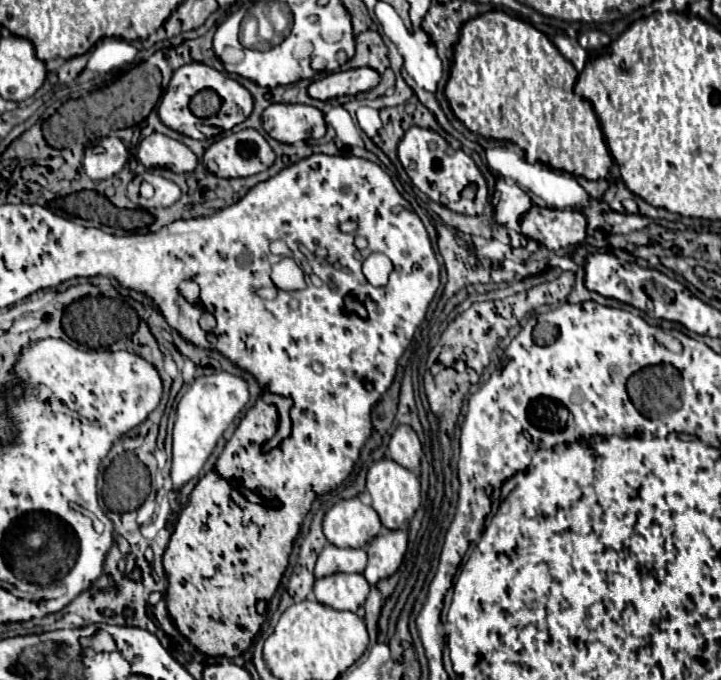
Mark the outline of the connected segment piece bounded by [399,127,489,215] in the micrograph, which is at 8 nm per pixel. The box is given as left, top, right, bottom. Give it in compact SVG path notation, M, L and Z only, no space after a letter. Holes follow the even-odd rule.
M411 127L405 137L401 139L399 145L399 161L403 165L403 169L407 171L407 175L411 177L411 181L433 201L437 203L445 203L449 209L457 211L457 213L469 213L469 215L481 215L485 205L487 205L487 183L481 175L481 171L477 169L475 161L465 155L461 149L451 149L449 143L437 135L435 131L423 129L423 127ZM475 183L477 185L477 197L473 201L463 201L461 199L461 191L469 185Z

